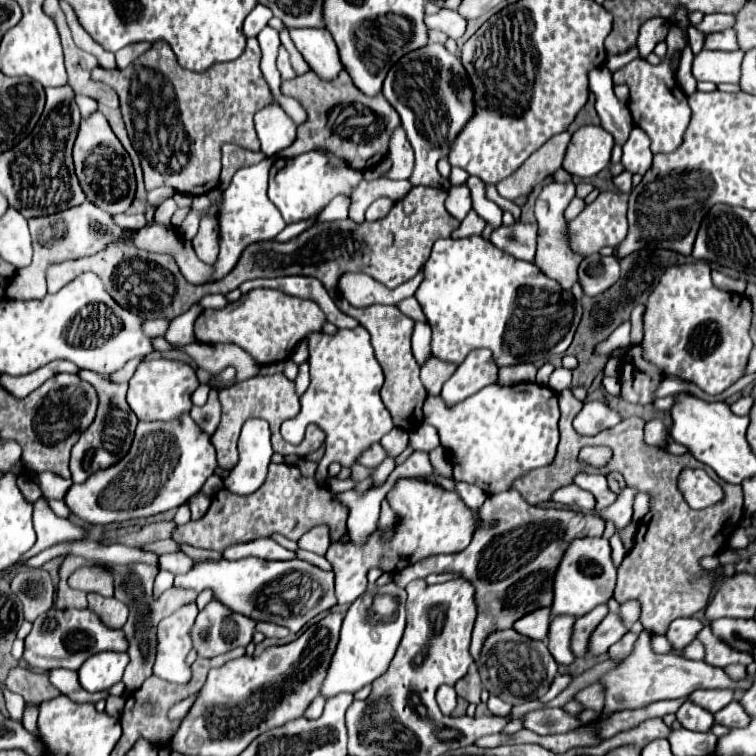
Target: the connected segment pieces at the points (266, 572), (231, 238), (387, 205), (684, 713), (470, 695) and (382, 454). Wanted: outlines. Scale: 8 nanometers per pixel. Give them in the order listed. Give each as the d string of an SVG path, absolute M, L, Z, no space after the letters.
M249 556L235 562L225 558L199 560L187 574L175 576L173 586L195 590L197 594L201 594L203 590L211 590L215 600L237 614L243 614L255 622L273 622L289 628L291 632L299 632L317 614L327 612L337 604L337 598L333 594L333 580L333 572L323 572L303 560L271 562Z
M265 158L259 164L237 170L229 188L223 192L223 212L221 212L221 232L219 232L221 250L215 262L215 268L219 270L219 278L223 278L235 268L239 256L247 246L263 240L273 240L287 226L279 210L267 198L267 180L269 180L271 164L273 164L271 158Z
M379 198L379 200L375 200L369 208L367 208L367 212L365 212L365 220L367 222L373 222L373 220L379 220L379 218L383 218L383 216L387 216L389 214L389 210L393 208L393 200L391 198Z
M685 702L681 706L681 710L675 714L677 720L681 722L683 728L687 730L697 730L697 732L707 732L713 726L713 716L703 710L701 706L695 706L693 702Z
M473 664L471 670L467 672L467 678L461 678L457 684L455 684L455 690L461 698L465 698L467 702L471 704L481 704L481 690L483 690L483 684L481 684L481 678L479 678L479 670L477 666Z
M375 444L375 446L371 446L371 450L367 450L367 454L363 454L363 458L359 460L359 464L369 466L369 468L375 468L375 466L379 466L385 458L387 458L387 450L385 450L381 444Z

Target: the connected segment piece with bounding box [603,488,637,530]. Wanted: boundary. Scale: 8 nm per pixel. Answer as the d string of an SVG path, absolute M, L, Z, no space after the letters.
M625 488L617 496L617 502L607 508L603 520L613 520L617 530L627 528L633 522L633 500L635 500L635 496L637 496L635 488Z

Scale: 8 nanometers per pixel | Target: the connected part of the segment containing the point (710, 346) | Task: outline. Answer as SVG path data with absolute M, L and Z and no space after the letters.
M707 262L671 266L647 300L645 336L641 342L645 348L643 356L649 362L657 362L657 366L663 366L667 374L697 384L709 396L717 396L745 376L751 352L751 336L749 336L751 316L753 316L751 306L737 304L731 292L723 292L713 284L711 268Z

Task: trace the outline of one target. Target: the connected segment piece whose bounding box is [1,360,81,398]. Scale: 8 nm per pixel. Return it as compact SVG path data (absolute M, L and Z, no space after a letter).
M55 360L49 362L45 366L41 366L39 370L25 374L25 376L9 376L9 374L1 374L1 382L3 386L17 398L25 398L27 394L31 394L35 388L39 388L45 380L49 380L51 376L59 374L59 372L71 372L77 374L81 368L77 368L73 362L69 360Z

